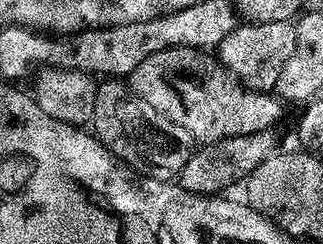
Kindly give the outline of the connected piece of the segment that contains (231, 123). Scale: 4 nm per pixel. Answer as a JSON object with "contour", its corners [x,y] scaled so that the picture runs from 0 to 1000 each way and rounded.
{"contour":[[[588,189],[517,197],[455,230],[393,307],[393,352],[471,463],[576,533],[601,586],[675,582],[854,520],[876,422],[833,377],[765,369],[656,217]]]}

